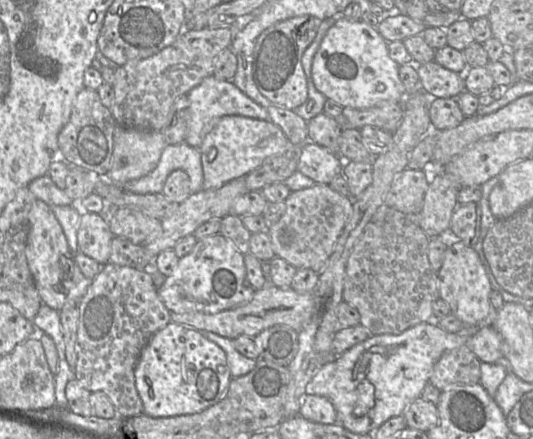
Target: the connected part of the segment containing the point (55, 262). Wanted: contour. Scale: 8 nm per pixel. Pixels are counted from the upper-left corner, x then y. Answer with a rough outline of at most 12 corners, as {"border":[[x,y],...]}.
{"border":[[32,204],[25,254],[42,303],[60,311],[91,284],[52,208]]}

